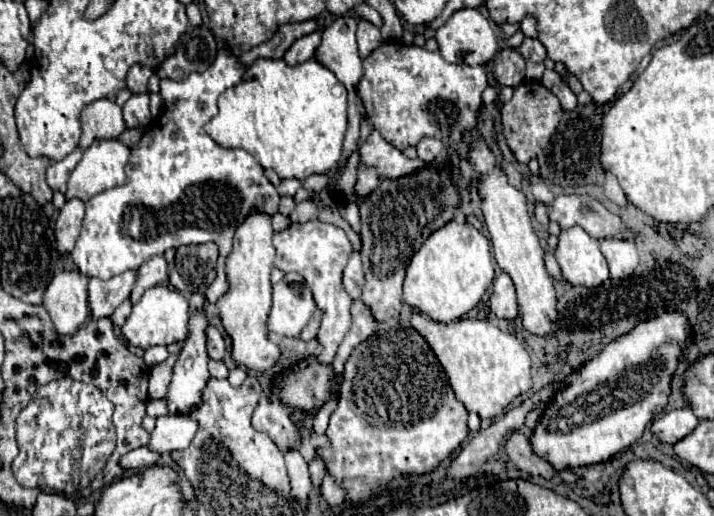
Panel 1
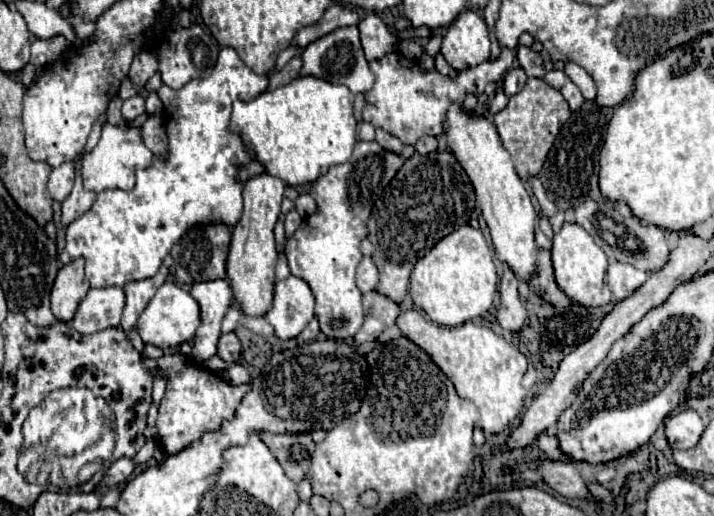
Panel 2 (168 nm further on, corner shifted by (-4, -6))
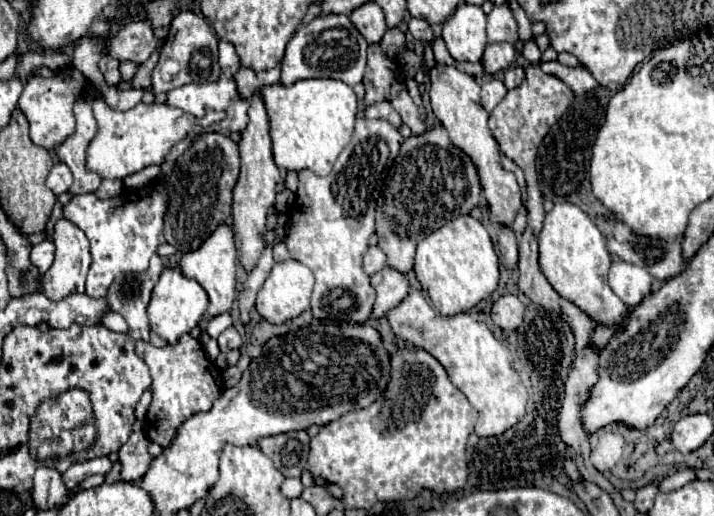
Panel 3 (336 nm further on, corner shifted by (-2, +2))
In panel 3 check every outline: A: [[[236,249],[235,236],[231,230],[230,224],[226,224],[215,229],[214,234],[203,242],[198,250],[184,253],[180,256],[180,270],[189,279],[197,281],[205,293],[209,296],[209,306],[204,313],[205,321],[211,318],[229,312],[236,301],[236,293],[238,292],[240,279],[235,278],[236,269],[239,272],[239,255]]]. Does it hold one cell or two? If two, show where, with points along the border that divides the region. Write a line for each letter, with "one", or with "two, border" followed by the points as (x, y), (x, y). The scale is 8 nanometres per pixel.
A: one

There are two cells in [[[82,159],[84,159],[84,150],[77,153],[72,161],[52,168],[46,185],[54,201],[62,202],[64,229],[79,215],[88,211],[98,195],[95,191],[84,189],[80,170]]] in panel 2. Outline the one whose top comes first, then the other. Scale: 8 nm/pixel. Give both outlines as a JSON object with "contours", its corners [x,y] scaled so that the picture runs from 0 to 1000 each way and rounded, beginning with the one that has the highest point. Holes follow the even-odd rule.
{"contours":[[[[118,291],[108,297],[101,308],[105,339],[104,359],[97,380],[87,390],[87,440],[90,444],[111,417],[123,409],[137,378],[133,370],[118,366],[112,329],[115,308],[118,308]]],[[[102,314],[85,318],[80,326],[73,326],[66,353],[66,370],[76,390],[87,391],[97,380],[104,359],[104,324]]]]}

